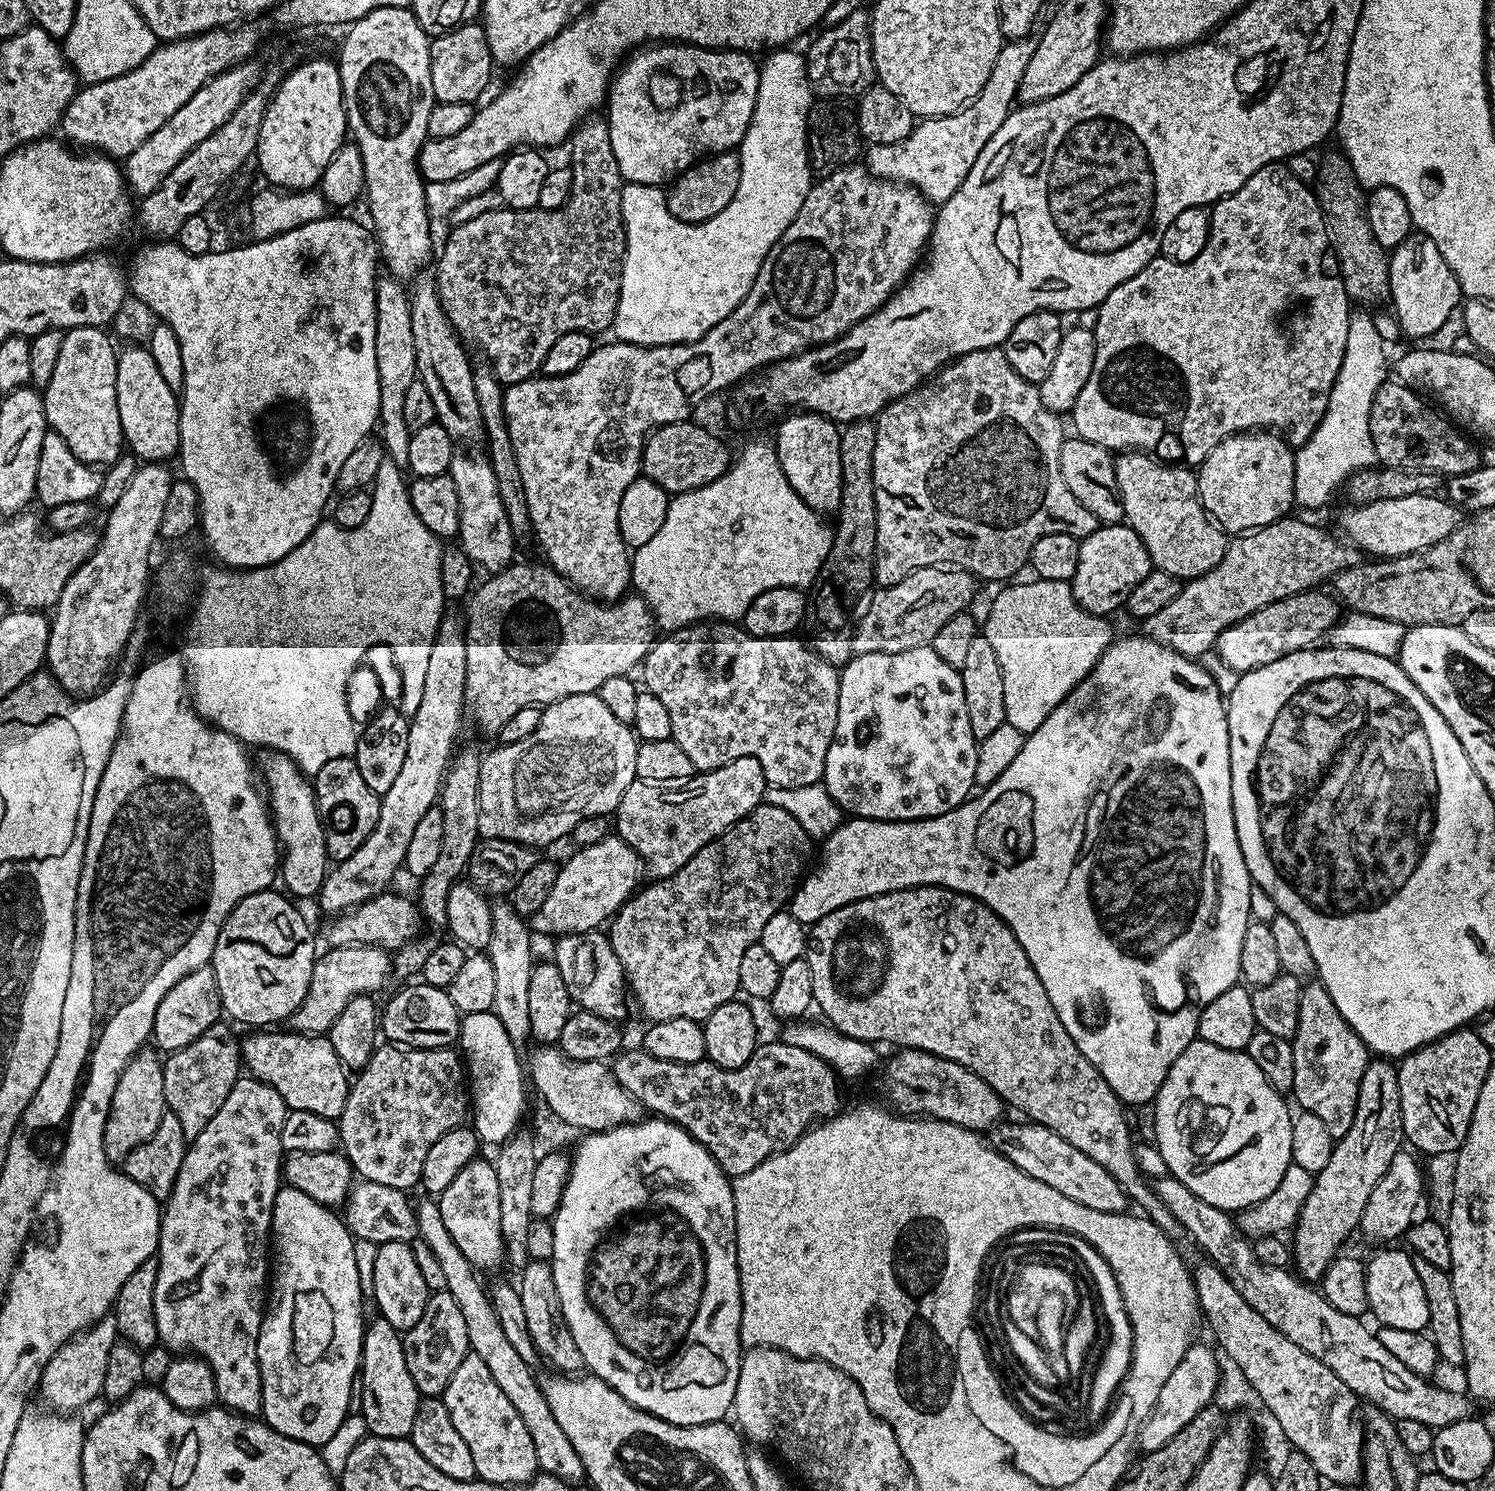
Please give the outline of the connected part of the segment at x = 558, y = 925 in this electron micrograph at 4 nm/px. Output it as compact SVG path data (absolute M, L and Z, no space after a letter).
M609 834L602 842L598 842L594 846L586 846L573 853L565 864L559 865L560 873L554 882L554 890L550 890L546 902L542 902L542 910L538 910L530 918L530 928L533 933L541 932L544 936L559 938L568 935L569 932L590 932L599 929L600 923L604 919L605 923L609 918L615 916L625 900L637 891L638 885L641 883L641 881L639 882L640 872L642 876L640 857L628 843L615 834Z

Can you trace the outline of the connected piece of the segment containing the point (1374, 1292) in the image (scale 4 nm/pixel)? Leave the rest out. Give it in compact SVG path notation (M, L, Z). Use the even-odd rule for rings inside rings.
M1396 1246L1381 1248L1384 1249L1366 1260L1366 1298L1371 1315L1376 1315L1386 1328L1424 1332L1428 1327L1430 1309L1426 1306L1426 1290L1422 1290L1412 1256L1407 1251L1399 1252Z

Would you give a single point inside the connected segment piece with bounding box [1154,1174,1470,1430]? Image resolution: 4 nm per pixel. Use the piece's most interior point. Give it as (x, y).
(1341, 1341)

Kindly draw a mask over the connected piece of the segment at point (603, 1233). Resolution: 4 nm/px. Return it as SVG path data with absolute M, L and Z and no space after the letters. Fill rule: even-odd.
M641 1118L635 1124L619 1124L605 1132L585 1135L584 1141L571 1157L568 1184L560 1196L556 1215L551 1217L554 1230L554 1254L550 1261L554 1274L554 1286L558 1286L558 1302L562 1302L562 1314L582 1350L584 1368L614 1391L622 1394L626 1402L652 1416L671 1424L715 1424L732 1412L734 1394L740 1373L740 1275L736 1261L736 1215L732 1180L714 1162L714 1158L686 1130L663 1118Z

